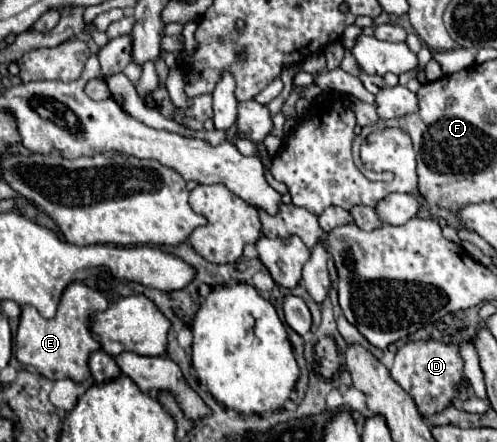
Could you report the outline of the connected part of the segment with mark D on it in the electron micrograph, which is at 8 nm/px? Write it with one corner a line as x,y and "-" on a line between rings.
409,341
395,353
395,363
391,367
393,379
415,399
419,413
427,419
437,411
449,407
455,399
467,401
471,397
471,385
465,381
463,357
459,353
459,343
445,341

